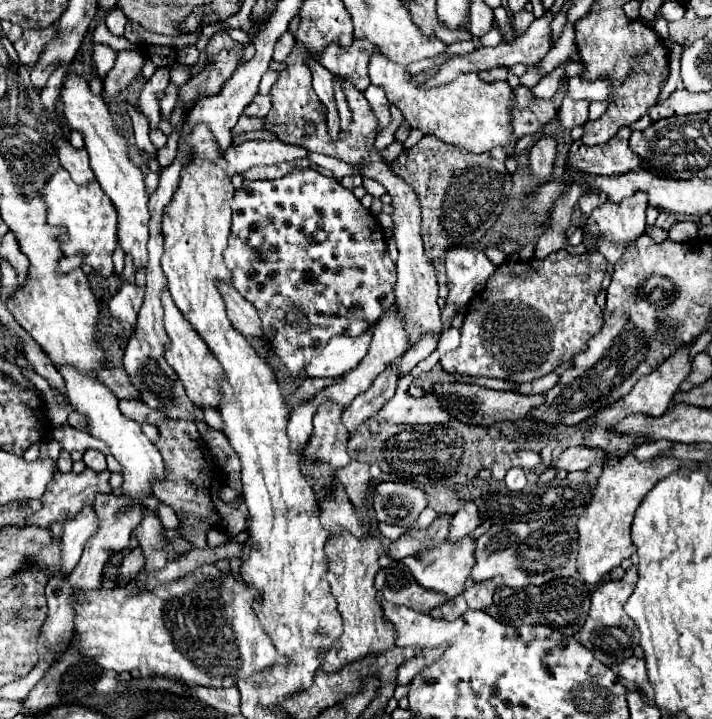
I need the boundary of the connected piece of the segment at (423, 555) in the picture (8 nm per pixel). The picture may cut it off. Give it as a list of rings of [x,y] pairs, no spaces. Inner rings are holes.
[[[465,536],[461,538],[459,542],[451,544],[449,540],[441,542],[439,546],[435,548],[429,548],[429,550],[421,550],[419,554],[415,556],[407,556],[403,560],[403,564],[411,570],[413,578],[423,586],[423,588],[431,588],[431,590],[439,590],[439,592],[445,592],[447,598],[455,598],[459,596],[465,588],[467,588],[467,582],[471,578],[471,568],[475,564],[475,538],[471,536]]]

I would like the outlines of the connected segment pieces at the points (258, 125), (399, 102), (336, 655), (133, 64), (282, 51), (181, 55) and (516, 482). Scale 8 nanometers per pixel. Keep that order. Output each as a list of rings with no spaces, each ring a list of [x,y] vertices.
[[[243,114],[233,128],[233,134],[243,134],[243,132],[251,132],[251,130],[261,130],[261,128],[263,128],[263,120],[253,120]]]
[[[377,54],[371,58],[369,66],[371,84],[381,86],[389,98],[407,118],[411,128],[423,134],[433,134],[445,144],[463,148],[473,154],[489,152],[495,146],[505,148],[507,156],[515,156],[515,144],[519,138],[513,136],[511,126],[511,102],[513,90],[507,82],[481,82],[477,74],[459,76],[453,84],[435,90],[423,90],[423,82],[413,82],[411,74],[399,64],[393,64],[387,56]]]
[[[369,530],[365,540],[353,540],[353,536],[333,536],[327,542],[327,580],[331,584],[331,594],[337,600],[337,610],[343,616],[343,636],[325,654],[323,666],[327,672],[339,670],[343,664],[355,662],[369,654],[381,654],[395,646],[393,630],[385,624],[381,606],[375,600],[373,580],[379,572],[379,556],[383,554],[383,544],[375,540]]]
[[[123,50],[117,54],[117,62],[113,70],[107,74],[103,88],[109,98],[115,98],[121,90],[125,90],[137,74],[141,74],[141,68],[145,64],[145,54],[141,50]]]
[[[285,32],[285,36],[281,36],[281,40],[277,40],[277,44],[275,44],[273,60],[283,62],[283,60],[289,56],[289,52],[293,50],[293,46],[295,46],[295,38],[293,38],[293,34],[291,34],[291,32]]]
[[[190,45],[176,51],[176,60],[183,65],[195,65],[199,60],[199,56],[200,51],[198,51],[195,45]]]
[[[511,468],[507,472],[507,476],[505,476],[505,484],[507,484],[507,488],[511,492],[521,492],[525,488],[525,484],[527,484],[527,478],[525,478],[523,468]]]

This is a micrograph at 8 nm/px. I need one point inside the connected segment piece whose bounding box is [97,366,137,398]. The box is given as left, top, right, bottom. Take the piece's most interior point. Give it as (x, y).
(115, 378)

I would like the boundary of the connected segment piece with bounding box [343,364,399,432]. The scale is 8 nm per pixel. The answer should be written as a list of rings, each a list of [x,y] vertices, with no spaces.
[[[389,364],[389,368],[385,368],[375,382],[369,386],[367,392],[363,392],[361,396],[357,396],[357,400],[353,400],[345,412],[343,412],[343,426],[347,426],[349,432],[355,432],[359,424],[363,424],[367,418],[375,416],[383,404],[387,400],[393,398],[395,388],[397,388],[397,366]]]

